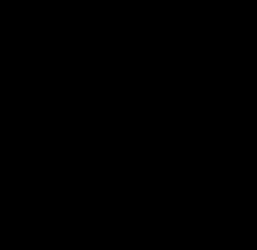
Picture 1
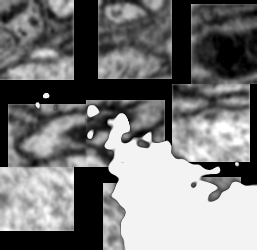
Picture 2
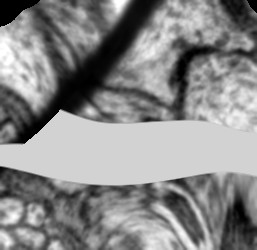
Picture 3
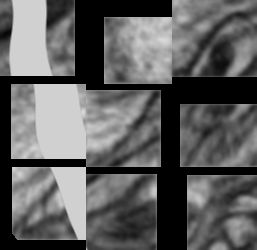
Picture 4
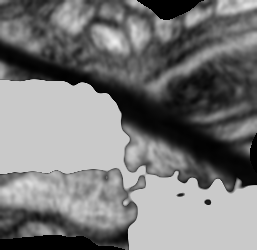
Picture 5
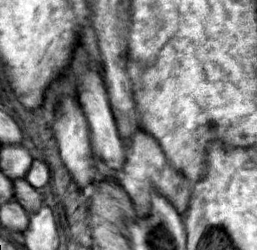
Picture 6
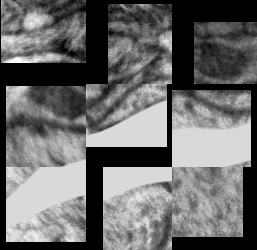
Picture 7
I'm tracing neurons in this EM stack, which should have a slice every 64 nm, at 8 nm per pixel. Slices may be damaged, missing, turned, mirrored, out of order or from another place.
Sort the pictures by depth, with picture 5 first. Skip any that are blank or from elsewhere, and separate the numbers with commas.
5, 2, 7, 4, 3, 6

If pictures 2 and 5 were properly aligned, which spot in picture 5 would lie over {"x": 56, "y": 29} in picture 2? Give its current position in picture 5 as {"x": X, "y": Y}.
{"x": 64, "y": 54}

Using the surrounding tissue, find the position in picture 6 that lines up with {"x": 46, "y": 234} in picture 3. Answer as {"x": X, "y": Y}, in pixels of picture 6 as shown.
{"x": 40, "y": 196}

